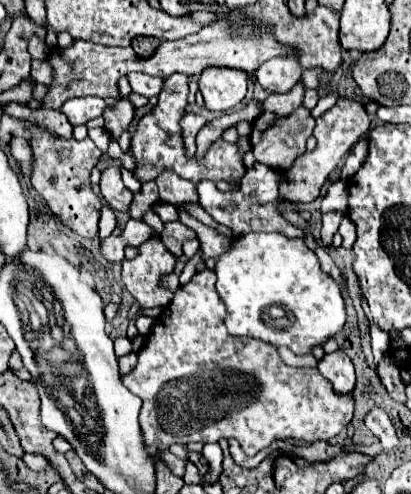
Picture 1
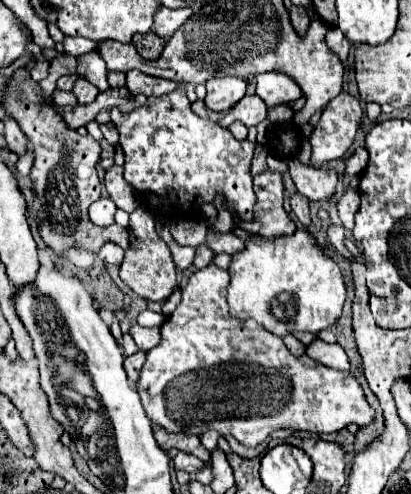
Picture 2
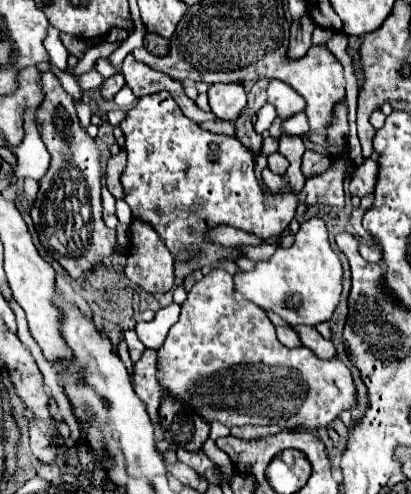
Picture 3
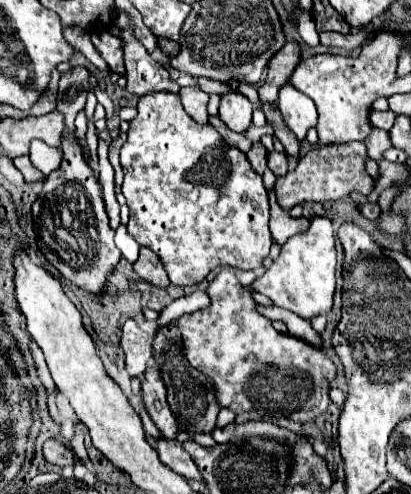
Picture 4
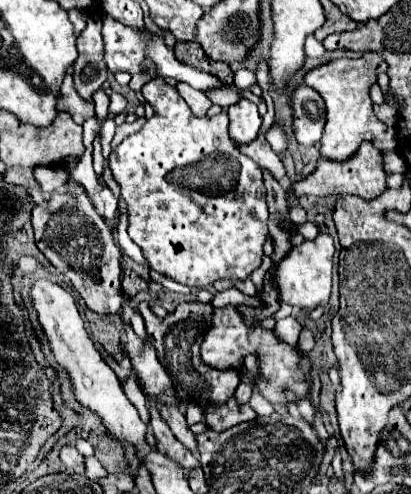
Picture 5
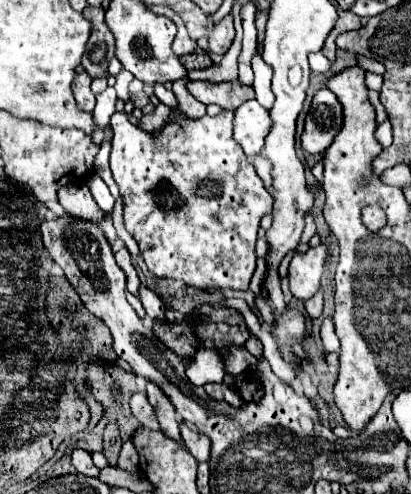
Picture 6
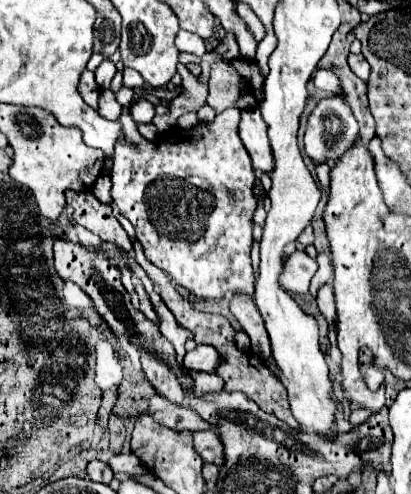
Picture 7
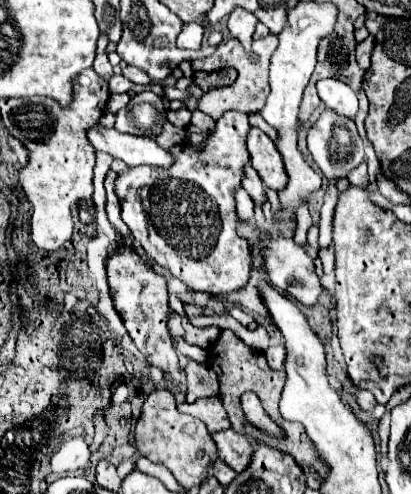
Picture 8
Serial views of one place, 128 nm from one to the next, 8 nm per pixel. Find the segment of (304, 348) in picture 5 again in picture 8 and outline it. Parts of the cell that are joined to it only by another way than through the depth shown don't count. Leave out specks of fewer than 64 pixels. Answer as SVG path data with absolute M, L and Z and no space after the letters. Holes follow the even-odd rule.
M324 110L318 122L314 124L314 128L308 132L308 150L328 180L328 192L324 194L324 206L322 206L322 218L320 218L320 248L324 248L332 242L332 216L340 194L336 184L338 180L346 178L350 170L354 170L364 162L364 144L362 144L362 138L358 136L354 120L348 120L330 110Z

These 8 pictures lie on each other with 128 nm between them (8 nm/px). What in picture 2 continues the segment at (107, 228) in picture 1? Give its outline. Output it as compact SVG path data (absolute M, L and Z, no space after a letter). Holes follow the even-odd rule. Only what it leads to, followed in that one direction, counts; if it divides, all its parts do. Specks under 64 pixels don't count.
M102 196L90 206L90 220L98 226L110 226L114 224L114 212L116 212L116 204L108 196Z

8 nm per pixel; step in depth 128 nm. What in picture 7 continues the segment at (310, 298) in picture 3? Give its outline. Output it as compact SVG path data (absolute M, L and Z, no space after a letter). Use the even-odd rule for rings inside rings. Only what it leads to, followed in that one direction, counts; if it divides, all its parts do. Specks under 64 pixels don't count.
M294 252L284 260L280 286L292 294L306 294L310 288L310 280L316 274L318 264L306 252Z

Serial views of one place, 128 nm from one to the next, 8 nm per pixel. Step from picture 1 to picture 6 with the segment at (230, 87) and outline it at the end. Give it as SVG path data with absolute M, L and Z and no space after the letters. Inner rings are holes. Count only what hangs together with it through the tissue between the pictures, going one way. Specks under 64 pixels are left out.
M248 100L236 108L234 140L242 146L248 158L254 158L264 148L264 138L272 128L272 118L256 100Z

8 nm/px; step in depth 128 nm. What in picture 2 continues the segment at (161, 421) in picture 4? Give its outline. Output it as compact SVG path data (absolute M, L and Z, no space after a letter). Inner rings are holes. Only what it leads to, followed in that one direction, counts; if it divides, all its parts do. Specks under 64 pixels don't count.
M138 350L136 354L132 354L132 356L128 356L124 360L124 368L128 372L128 380L130 380L132 386L136 386L136 380L140 380L140 368L142 368L144 360L146 360L146 352L144 350Z

